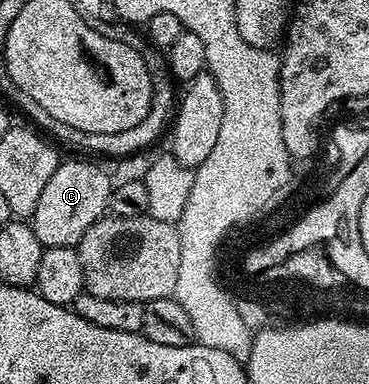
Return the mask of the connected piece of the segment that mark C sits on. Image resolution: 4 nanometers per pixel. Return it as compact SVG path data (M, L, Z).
M78 157L82 159L70 159L67 161L59 162L58 168L56 169L56 173L52 173L52 178L48 180L48 186L44 189L44 194L40 196L40 202L36 204L36 209L34 210L32 216L32 226L34 232L36 233L36 237L42 243L43 248L48 247L77 247L80 240L84 237L84 233L88 233L88 229L92 229L92 225L97 219L102 218L103 215L107 214L109 205L110 205L110 193L112 190L112 182L110 183L110 179L105 175L104 172L101 171L100 168L97 167L94 163L89 163L86 160L86 157Z

